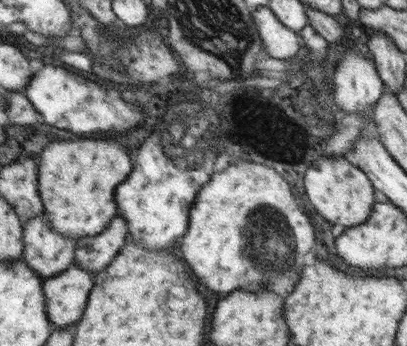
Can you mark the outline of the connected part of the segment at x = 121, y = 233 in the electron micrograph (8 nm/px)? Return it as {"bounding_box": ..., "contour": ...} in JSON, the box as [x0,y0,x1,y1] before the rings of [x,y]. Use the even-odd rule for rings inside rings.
{"bounding_box":[75,215,129,273],"contour":[[[122,215],[114,217],[114,226],[93,237],[76,240],[75,265],[94,273],[106,269],[128,243],[129,226]]]}

